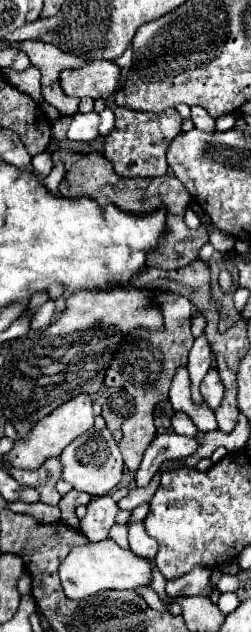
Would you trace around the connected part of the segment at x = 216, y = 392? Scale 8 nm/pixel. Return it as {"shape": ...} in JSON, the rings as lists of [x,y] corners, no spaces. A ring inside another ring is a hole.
{"shape":[[[209,369],[209,373],[201,381],[201,395],[203,395],[203,401],[207,403],[209,409],[215,411],[219,407],[219,403],[223,399],[223,383],[221,383],[219,373],[215,369]]]}

